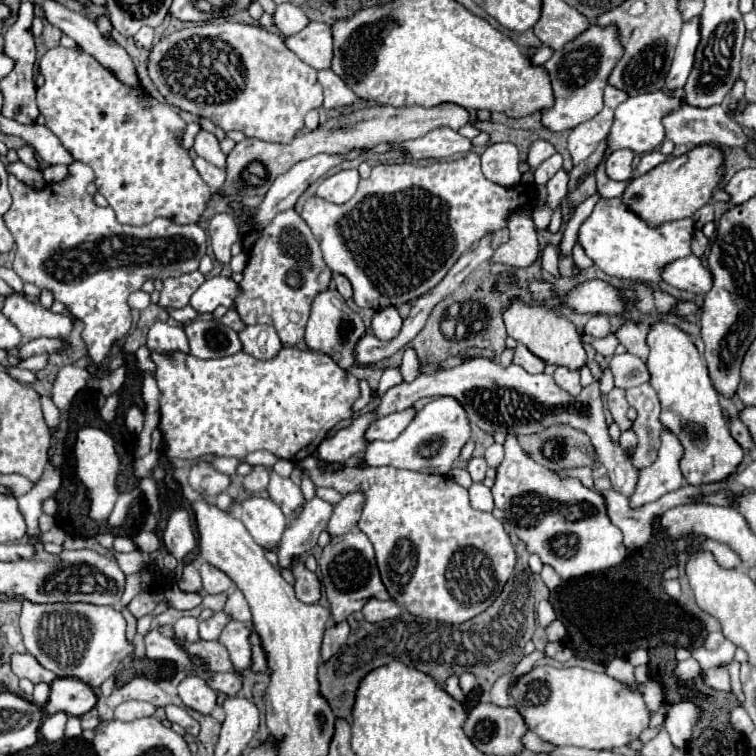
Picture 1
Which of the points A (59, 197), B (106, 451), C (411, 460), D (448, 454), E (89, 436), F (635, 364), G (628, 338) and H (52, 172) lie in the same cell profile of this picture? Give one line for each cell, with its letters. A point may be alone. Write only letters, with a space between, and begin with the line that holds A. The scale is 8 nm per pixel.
A
B E
C D
F
G
H

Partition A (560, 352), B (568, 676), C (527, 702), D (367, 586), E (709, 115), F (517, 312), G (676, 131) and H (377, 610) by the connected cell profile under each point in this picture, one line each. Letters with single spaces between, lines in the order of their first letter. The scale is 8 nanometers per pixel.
A F
B C
D
E G
H

